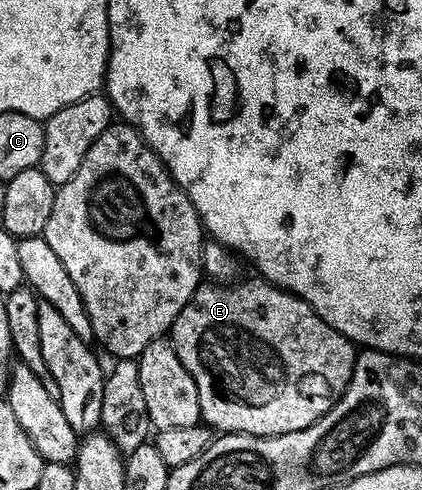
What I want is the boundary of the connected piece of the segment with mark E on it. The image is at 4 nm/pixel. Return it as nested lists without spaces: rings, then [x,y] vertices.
[[[264,279],[257,281],[238,280],[236,283],[202,283],[198,286],[190,301],[179,311],[171,330],[171,340],[175,351],[179,355],[179,363],[187,367],[187,375],[195,379],[195,391],[199,391],[199,407],[201,408],[201,421],[214,431],[226,433],[246,433],[256,437],[274,437],[283,435],[287,431],[303,431],[303,427],[311,427],[343,395],[343,391],[349,385],[353,374],[353,364],[357,362],[358,350],[352,341],[345,338],[335,327],[327,324],[315,310],[303,299],[299,299],[286,289],[280,289],[278,285],[270,285]]]

